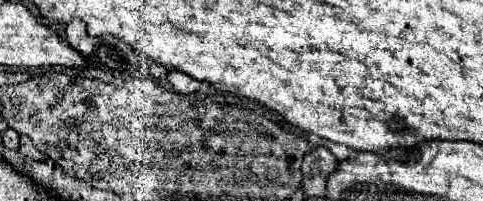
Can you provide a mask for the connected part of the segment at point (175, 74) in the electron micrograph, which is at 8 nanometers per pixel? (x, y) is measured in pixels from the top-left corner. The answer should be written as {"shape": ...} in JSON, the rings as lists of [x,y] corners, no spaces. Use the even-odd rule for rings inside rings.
{"shape":[[[170,70],[170,72],[168,72],[168,80],[170,80],[170,84],[174,86],[174,90],[176,90],[176,92],[182,92],[182,94],[196,92],[198,86],[200,86],[198,80],[194,80],[192,76],[188,76],[188,74],[180,72],[180,70]]]}

